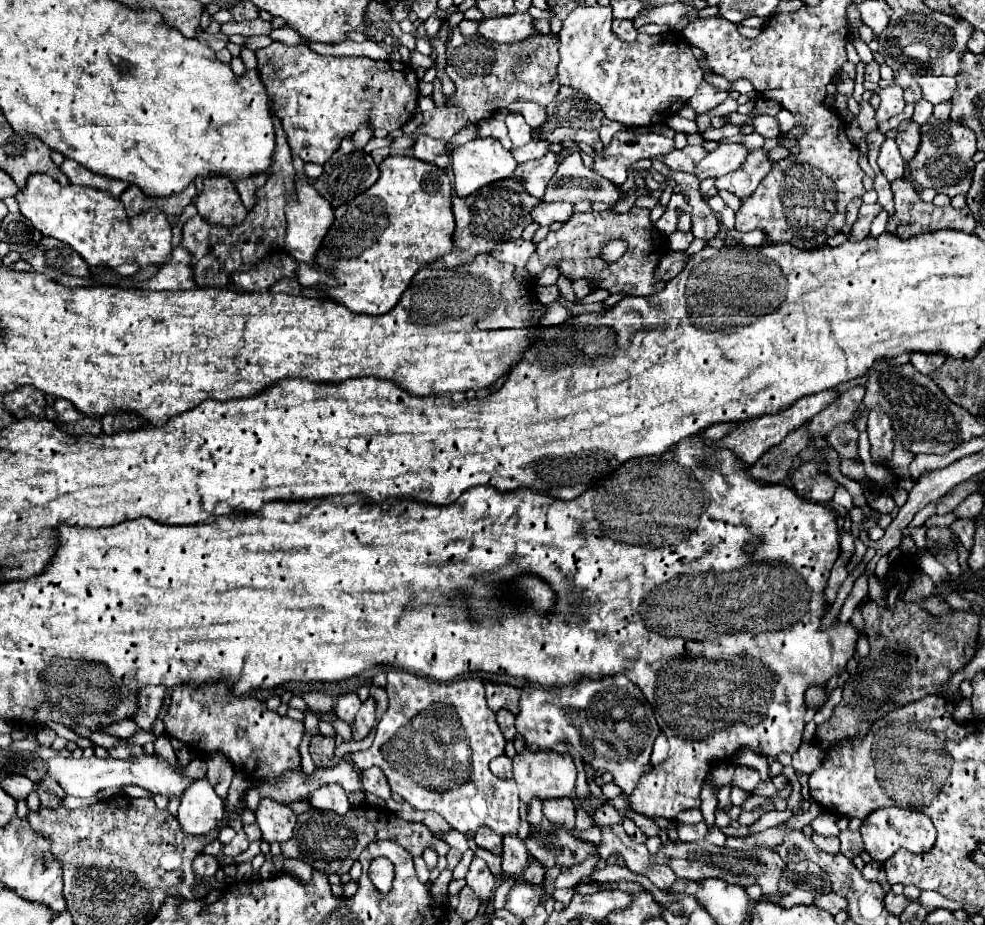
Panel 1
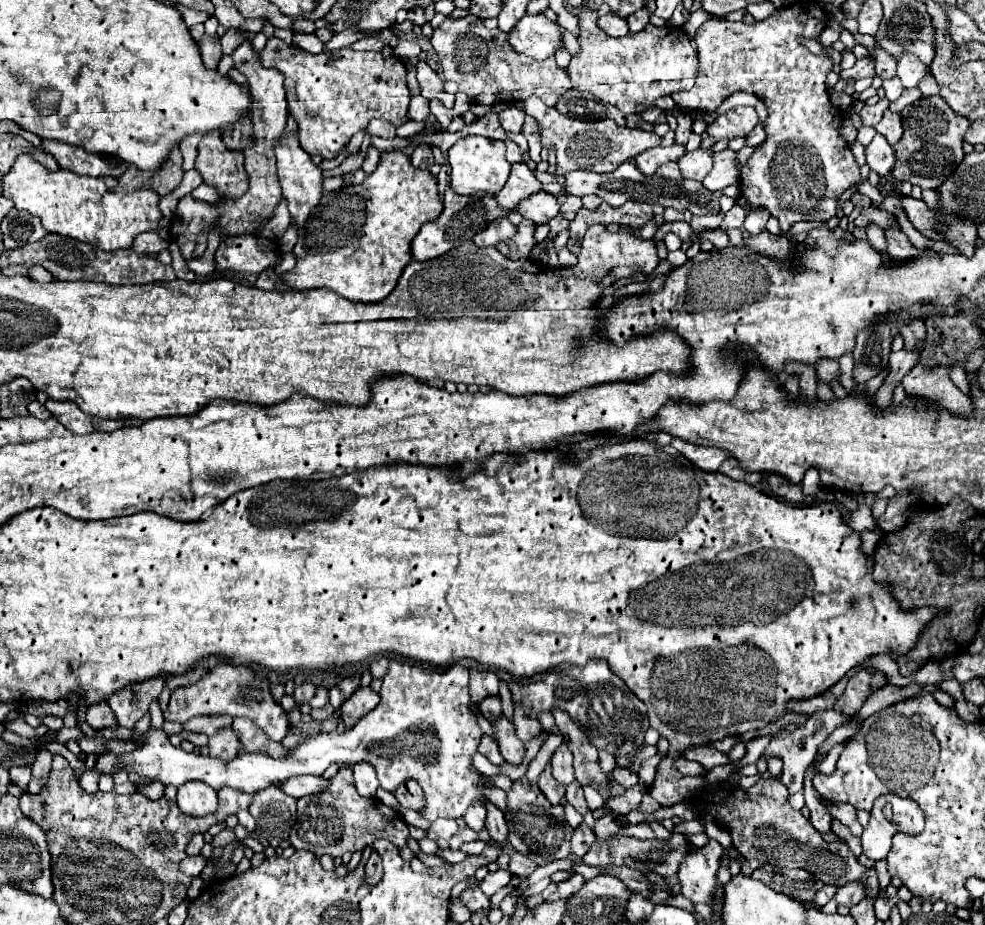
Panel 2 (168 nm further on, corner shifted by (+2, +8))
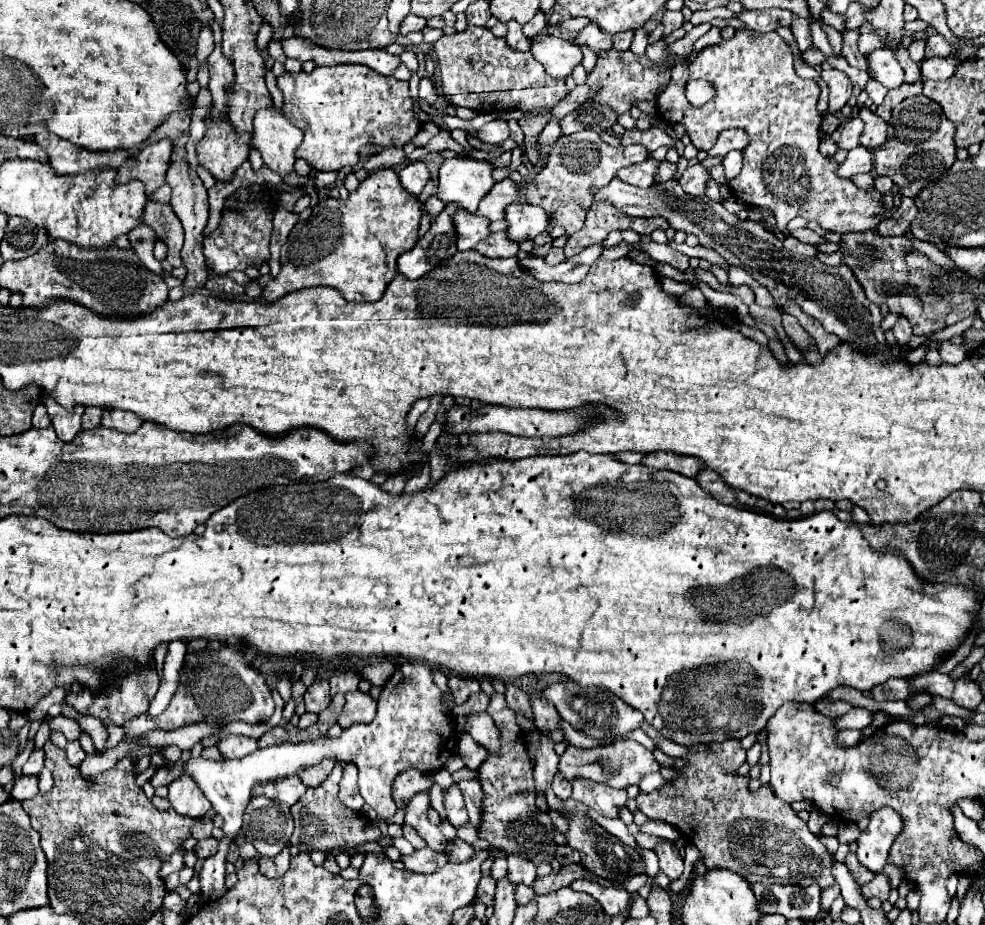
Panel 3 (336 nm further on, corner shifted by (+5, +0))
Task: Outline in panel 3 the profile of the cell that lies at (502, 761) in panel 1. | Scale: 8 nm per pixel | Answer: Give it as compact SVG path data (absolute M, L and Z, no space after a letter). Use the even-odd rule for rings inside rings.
M466 733L458 735L456 753L460 755L460 759L464 761L464 765L468 769L476 769L480 765L480 761L484 761L484 757L488 757L488 751L482 745L478 745L476 741L472 741L472 737L468 737Z

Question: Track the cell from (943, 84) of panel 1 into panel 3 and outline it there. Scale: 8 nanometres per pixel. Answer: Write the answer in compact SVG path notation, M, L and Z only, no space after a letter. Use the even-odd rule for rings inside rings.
M888 49L874 51L866 57L868 61L868 75L870 79L886 85L886 87L900 87L904 83L904 71L898 61L888 53Z

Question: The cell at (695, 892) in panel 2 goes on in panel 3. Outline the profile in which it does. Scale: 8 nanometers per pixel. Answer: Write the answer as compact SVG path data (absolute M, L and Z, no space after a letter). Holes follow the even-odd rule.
M662 841L654 847L654 853L660 859L660 869L674 881L682 875L682 857L678 853L678 849L674 847L674 843L670 841Z

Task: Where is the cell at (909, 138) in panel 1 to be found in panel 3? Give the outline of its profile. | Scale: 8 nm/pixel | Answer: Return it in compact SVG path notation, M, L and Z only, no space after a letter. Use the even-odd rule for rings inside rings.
M862 107L858 117L864 121L864 131L860 135L860 145L866 149L874 149L886 141L886 121L872 113L868 107Z

